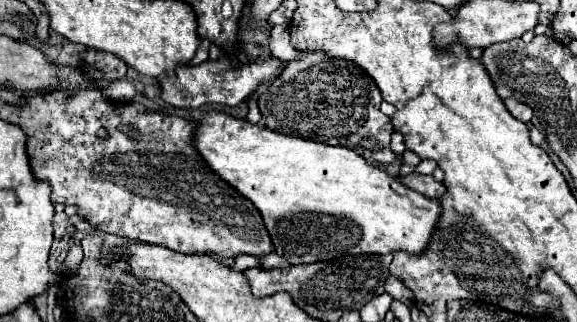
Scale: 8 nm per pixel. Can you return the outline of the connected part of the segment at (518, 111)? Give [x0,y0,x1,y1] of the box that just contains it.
[503,98,533,124]

